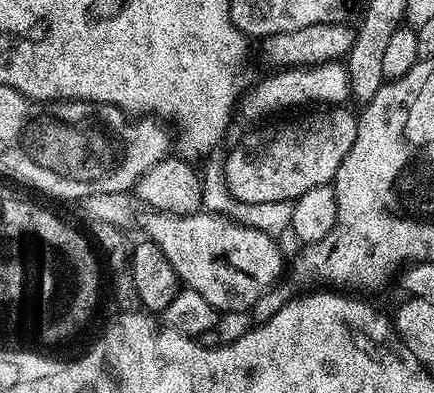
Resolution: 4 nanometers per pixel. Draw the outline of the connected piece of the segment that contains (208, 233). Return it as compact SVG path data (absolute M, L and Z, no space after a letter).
M143 211L139 225L143 228L142 236L165 251L165 259L173 263L173 271L177 271L180 282L197 291L220 314L250 310L257 299L278 282L275 280L282 273L284 276L283 253L272 234L232 221L230 216L219 212L177 215Z

